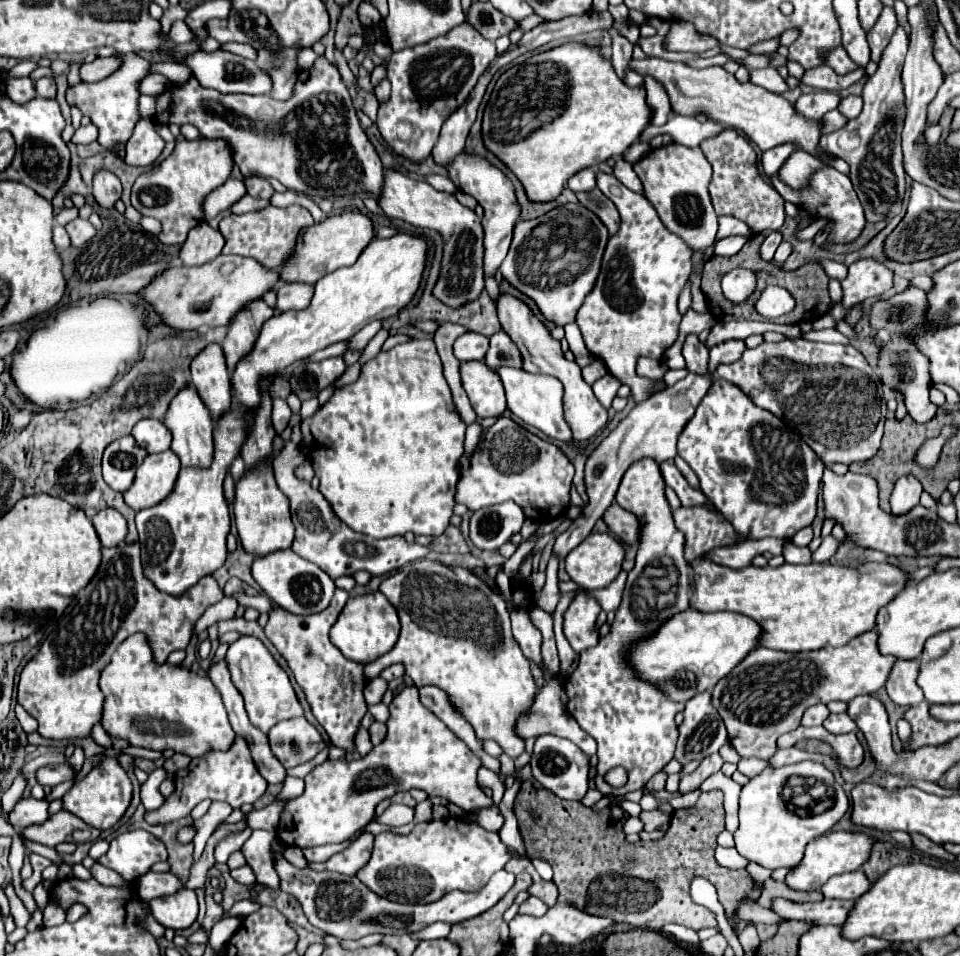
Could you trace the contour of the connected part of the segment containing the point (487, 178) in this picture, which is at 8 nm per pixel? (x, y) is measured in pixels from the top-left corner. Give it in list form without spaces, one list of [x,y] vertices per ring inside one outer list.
[[[464,152],[452,160],[452,164],[448,166],[448,176],[458,186],[458,190],[474,196],[478,200],[478,204],[484,208],[484,218],[482,218],[484,250],[486,250],[484,252],[484,276],[490,278],[498,272],[502,260],[506,258],[506,252],[508,252],[508,246],[512,240],[512,228],[520,214],[520,208],[518,208],[518,202],[514,196],[514,186],[506,178],[504,172],[500,172],[498,168],[488,164],[484,158],[470,156]]]

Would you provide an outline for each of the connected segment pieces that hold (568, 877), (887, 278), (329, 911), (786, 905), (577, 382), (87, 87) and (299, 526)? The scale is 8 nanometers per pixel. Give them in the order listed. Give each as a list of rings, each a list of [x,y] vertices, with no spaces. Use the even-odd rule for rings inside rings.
[[[524,782],[520,786],[514,800],[514,812],[528,856],[542,856],[552,864],[554,876],[562,876],[558,902],[570,902],[574,908],[586,910],[586,914],[656,932],[666,924],[682,924],[692,930],[708,926],[716,928],[714,914],[708,908],[694,904],[688,892],[688,884],[698,872],[704,872],[704,878],[716,886],[726,916],[734,912],[736,902],[742,896],[760,896],[760,890],[752,890],[752,882],[744,870],[728,870],[714,858],[714,850],[718,846],[716,836],[724,830],[722,790],[702,792],[696,806],[676,810],[668,832],[660,840],[634,844],[624,842],[622,824],[628,814],[622,808],[608,806],[596,814],[578,802],[554,796],[550,790],[534,782]],[[528,806],[540,814],[538,820],[528,816]],[[628,862],[636,862],[636,872],[634,868],[626,868]],[[592,882],[602,884],[602,894],[594,894],[594,900],[590,900]],[[588,902],[594,902],[594,906],[588,906]]]
[[[858,260],[848,268],[848,276],[842,280],[842,300],[830,304],[830,314],[840,314],[840,318],[842,318],[850,306],[854,306],[866,298],[876,298],[876,296],[884,294],[890,286],[892,286],[892,272],[886,266],[878,264],[876,260]]]
[[[278,852],[272,854],[272,860],[274,860],[274,868],[280,876],[280,890],[286,890],[288,894],[294,894],[300,900],[310,924],[318,926],[326,934],[332,934],[336,938],[350,938],[350,940],[358,940],[368,934],[396,934],[396,936],[412,934],[438,920],[448,922],[448,924],[464,922],[468,918],[478,916],[480,912],[486,912],[488,908],[492,908],[514,884],[514,874],[500,870],[478,892],[454,890],[430,904],[398,904],[398,902],[380,898],[354,876],[344,876],[338,872],[328,872],[328,870],[324,870],[324,872],[298,870],[290,862],[286,862],[286,858]]]
[[[784,898],[772,900],[772,910],[786,920],[800,920],[812,926],[834,924],[840,926],[846,920],[854,902],[848,900],[822,900],[822,902],[792,902]]]
[[[500,296],[498,298],[498,318],[502,324],[502,330],[512,338],[512,342],[518,346],[522,354],[522,368],[530,374],[548,374],[562,382],[564,386],[564,418],[572,430],[574,442],[584,442],[588,438],[594,438],[608,422],[608,410],[596,400],[592,388],[582,380],[580,366],[576,362],[568,362],[560,350],[560,342],[550,336],[546,326],[530,312],[530,308],[512,298],[512,296]]]
[[[130,52],[130,54],[118,54],[122,60],[122,66],[118,66],[118,70],[114,70],[108,78],[96,82],[96,84],[88,84],[88,82],[80,82],[74,88],[68,88],[66,92],[66,100],[70,104],[76,104],[84,116],[88,116],[100,130],[98,134],[98,142],[104,148],[112,148],[118,142],[126,142],[130,138],[130,132],[134,130],[134,124],[140,120],[138,116],[138,82],[148,74],[148,66],[150,62],[144,60],[142,56]]]
[[[294,442],[286,444],[286,448],[274,458],[276,484],[280,486],[284,496],[290,500],[290,514],[292,514],[292,522],[296,526],[296,538],[294,538],[292,550],[296,554],[300,554],[302,558],[314,562],[318,568],[322,568],[332,580],[338,576],[344,576],[344,574],[352,576],[358,570],[366,570],[372,576],[380,576],[380,574],[400,568],[408,562],[420,560],[430,552],[430,548],[420,546],[416,542],[408,544],[402,536],[376,540],[376,538],[358,534],[352,528],[348,528],[332,512],[330,504],[320,494],[320,490],[314,490],[308,482],[302,482],[294,476],[294,468],[302,462],[304,462],[304,456],[298,452],[298,444],[294,444]]]

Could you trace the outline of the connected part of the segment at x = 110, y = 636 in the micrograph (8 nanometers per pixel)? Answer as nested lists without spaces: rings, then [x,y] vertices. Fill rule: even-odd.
[[[124,542],[116,548],[102,548],[102,562],[98,572],[88,582],[84,590],[76,596],[76,606],[72,606],[68,614],[68,622],[64,632],[52,632],[40,646],[38,654],[24,666],[18,684],[18,704],[38,720],[38,732],[44,738],[52,740],[76,740],[86,738],[96,722],[100,722],[104,712],[104,694],[98,686],[100,672],[110,662],[116,648],[132,634],[146,634],[146,640],[152,648],[154,662],[164,664],[168,654],[174,650],[184,650],[190,642],[194,622],[202,616],[202,612],[224,598],[222,588],[212,576],[204,576],[188,588],[182,596],[170,596],[154,588],[154,584],[144,576],[142,562],[140,562],[140,544],[138,542]]]

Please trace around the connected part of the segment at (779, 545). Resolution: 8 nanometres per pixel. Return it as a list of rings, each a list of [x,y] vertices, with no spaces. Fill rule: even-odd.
[[[764,538],[764,540],[746,540],[742,544],[728,544],[728,546],[720,546],[720,548],[712,548],[706,556],[722,566],[728,568],[746,568],[750,566],[750,560],[756,554],[762,552],[772,552],[774,556],[782,554],[786,540],[778,540],[778,538]]]

